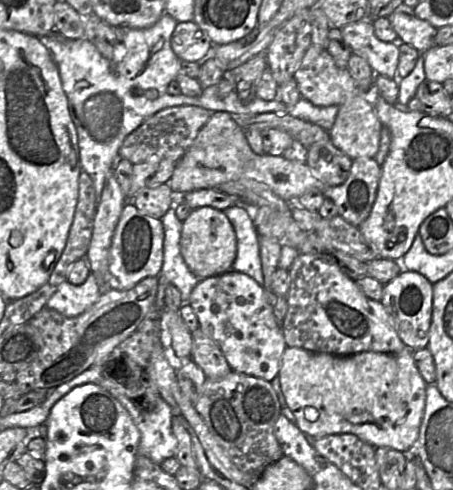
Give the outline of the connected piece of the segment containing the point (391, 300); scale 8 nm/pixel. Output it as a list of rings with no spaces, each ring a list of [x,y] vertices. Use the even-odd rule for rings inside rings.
[[[402,270],[396,278],[385,284],[383,288],[381,303],[390,315],[398,337],[412,351],[425,349],[429,343],[433,285],[419,273]]]

